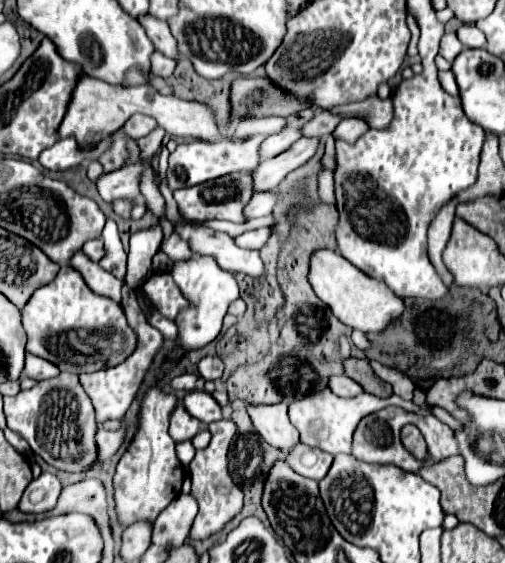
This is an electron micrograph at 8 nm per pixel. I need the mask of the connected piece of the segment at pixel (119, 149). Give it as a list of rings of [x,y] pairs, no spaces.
[[[116,134],[116,136],[112,138],[112,146],[108,146],[108,152],[100,154],[98,160],[100,160],[100,164],[104,166],[104,172],[112,172],[112,170],[124,166],[124,164],[126,164],[126,158],[128,158],[126,144],[124,144],[124,140]]]

